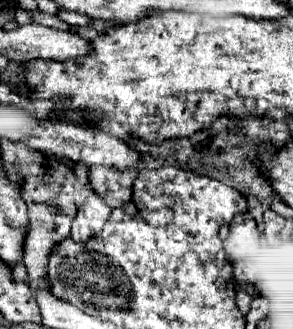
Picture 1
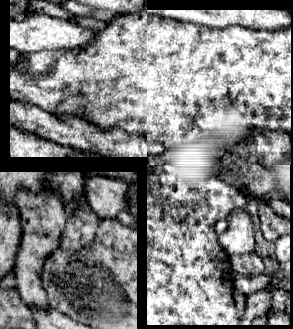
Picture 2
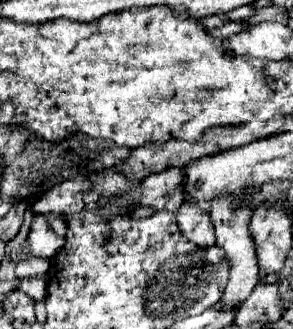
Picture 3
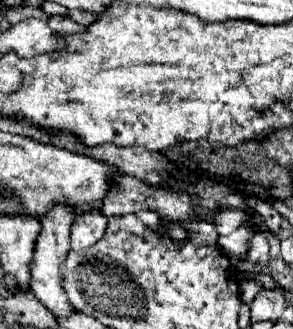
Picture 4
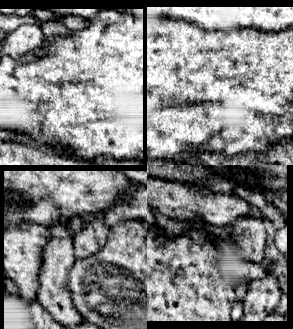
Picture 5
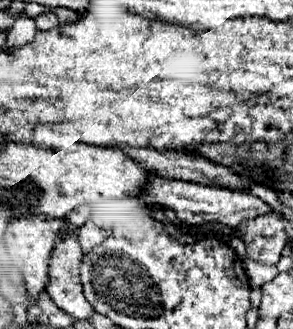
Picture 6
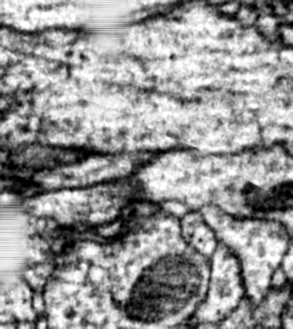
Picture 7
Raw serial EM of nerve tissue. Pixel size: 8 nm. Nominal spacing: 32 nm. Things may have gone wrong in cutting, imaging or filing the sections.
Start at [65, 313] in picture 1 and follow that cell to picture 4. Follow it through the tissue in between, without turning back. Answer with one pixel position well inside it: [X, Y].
[87, 327]

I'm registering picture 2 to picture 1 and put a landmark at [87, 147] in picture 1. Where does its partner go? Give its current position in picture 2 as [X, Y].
[97, 139]

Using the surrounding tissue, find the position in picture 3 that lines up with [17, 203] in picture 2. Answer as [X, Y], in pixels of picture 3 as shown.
[257, 195]

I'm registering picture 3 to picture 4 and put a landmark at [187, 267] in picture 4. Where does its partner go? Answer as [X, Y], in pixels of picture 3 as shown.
[97, 266]

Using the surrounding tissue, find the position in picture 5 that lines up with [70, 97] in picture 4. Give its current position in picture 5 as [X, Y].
[66, 106]

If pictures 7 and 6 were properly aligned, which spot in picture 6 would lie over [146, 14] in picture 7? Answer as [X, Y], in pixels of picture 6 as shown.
[145, 15]

